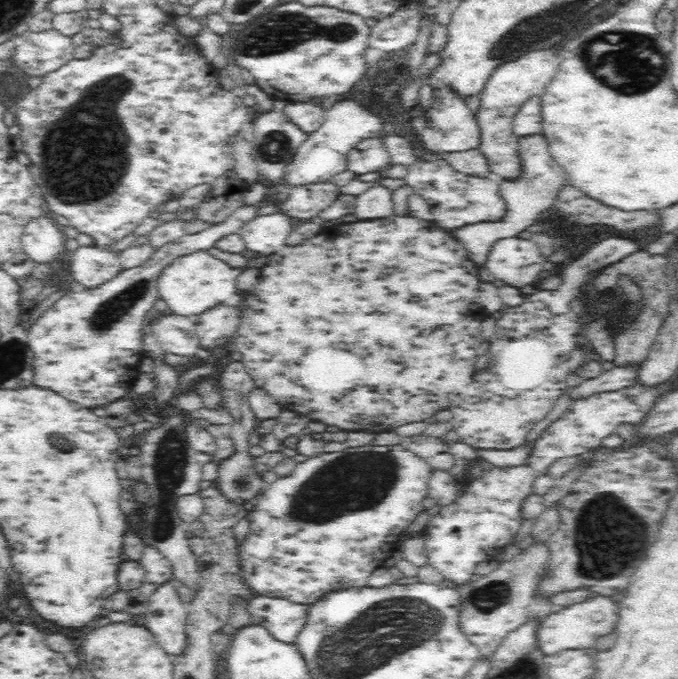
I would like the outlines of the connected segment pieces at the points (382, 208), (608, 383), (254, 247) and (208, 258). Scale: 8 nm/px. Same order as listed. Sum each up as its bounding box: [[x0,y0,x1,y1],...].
[[354,187,394,220],[566,361,641,399],[239,214,294,255],[157,250,241,315]]

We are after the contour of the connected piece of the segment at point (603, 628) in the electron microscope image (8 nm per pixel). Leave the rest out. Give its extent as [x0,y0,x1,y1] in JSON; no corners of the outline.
[534,596,617,657]

